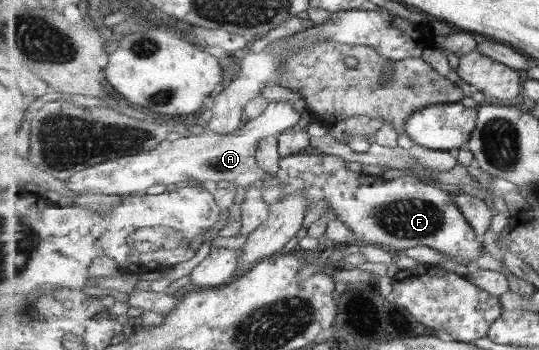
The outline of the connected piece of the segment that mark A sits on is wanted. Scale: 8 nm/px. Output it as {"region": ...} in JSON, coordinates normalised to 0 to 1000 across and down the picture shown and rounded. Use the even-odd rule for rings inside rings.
{"region":[[[505,291],[492,309],[492,317],[479,329],[473,340],[455,343],[451,363],[430,383],[404,383],[403,377],[378,371],[369,386],[349,386],[347,391],[336,391],[321,403],[304,400],[301,411],[293,414],[293,423],[262,434],[256,446],[224,446],[215,457],[202,457],[200,463],[189,463],[189,469],[178,469],[178,474],[167,474],[160,486],[141,489],[124,523],[126,537],[132,546],[174,551],[174,554],[199,554],[199,557],[271,557],[271,543],[282,537],[282,531],[345,531],[351,526],[351,514],[365,514],[365,520],[384,520],[388,514],[397,523],[416,514],[419,520],[430,520],[453,537],[462,537],[466,526],[484,523],[490,511],[503,511],[512,497],[499,497],[494,491],[477,460],[475,437],[481,411],[492,394],[501,389],[519,389],[527,371],[549,360],[549,349],[557,343],[557,314],[545,311],[545,294],[527,291]]]}

